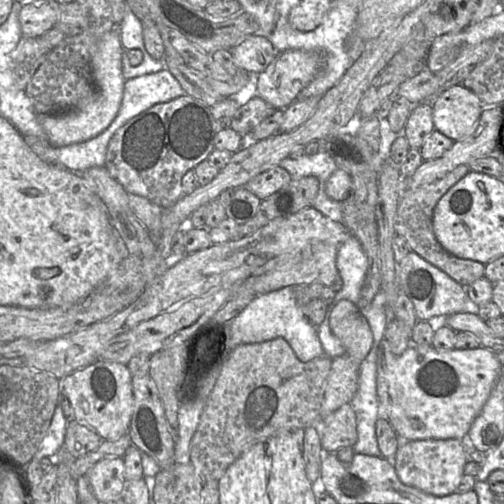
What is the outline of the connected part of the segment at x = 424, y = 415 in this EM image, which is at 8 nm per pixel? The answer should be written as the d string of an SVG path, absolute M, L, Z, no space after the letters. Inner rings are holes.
M383 338L378 345L377 354L377 396L379 400L379 416L386 419L395 430L399 438L406 440L424 440L424 439L459 439L463 440L473 421L482 410L484 404L488 400L491 391L497 379L503 373L501 351L495 351L490 348L479 347L476 349L450 349L437 350L433 346L423 346L412 343L399 356L395 355L391 350L391 345L386 338Z

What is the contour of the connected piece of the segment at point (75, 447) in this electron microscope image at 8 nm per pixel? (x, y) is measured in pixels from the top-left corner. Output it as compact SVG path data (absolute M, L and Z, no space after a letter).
M77 420L68 422L64 449L74 458L80 458L95 451L101 444L101 437L85 423Z

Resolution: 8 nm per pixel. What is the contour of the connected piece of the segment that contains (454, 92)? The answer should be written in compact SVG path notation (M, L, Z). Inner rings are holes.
M464 85L440 92L432 102L434 127L453 141L469 138L476 130L483 105Z

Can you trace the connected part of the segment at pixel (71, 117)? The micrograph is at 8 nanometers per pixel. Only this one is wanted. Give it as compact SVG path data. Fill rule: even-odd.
M114 29L107 32L98 39L91 59L91 77L94 92L90 99L80 107L41 116L42 127L48 141L53 146L62 147L90 140L106 130L112 123L120 109L126 82L122 73L123 53L124 48L118 30Z

